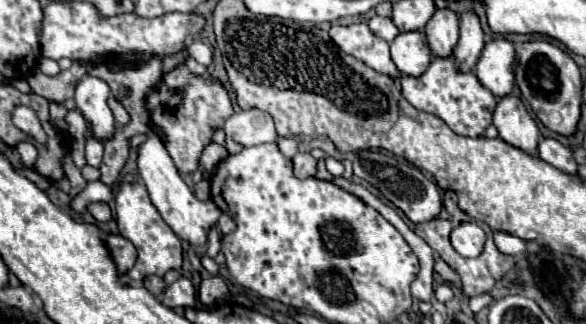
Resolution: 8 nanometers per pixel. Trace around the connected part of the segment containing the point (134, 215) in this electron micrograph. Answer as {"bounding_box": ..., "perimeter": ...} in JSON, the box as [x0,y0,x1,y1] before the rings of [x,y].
{"bounding_box":[114,182,182,280],"perimeter":[[[120,182],[120,188],[114,196],[116,200],[116,224],[118,234],[126,240],[130,240],[136,248],[138,260],[136,266],[128,272],[132,280],[142,280],[144,276],[156,274],[164,276],[168,270],[180,270],[182,266],[182,244],[180,238],[166,226],[166,222],[160,218],[156,208],[152,206],[148,198],[148,190],[142,182]]]}

